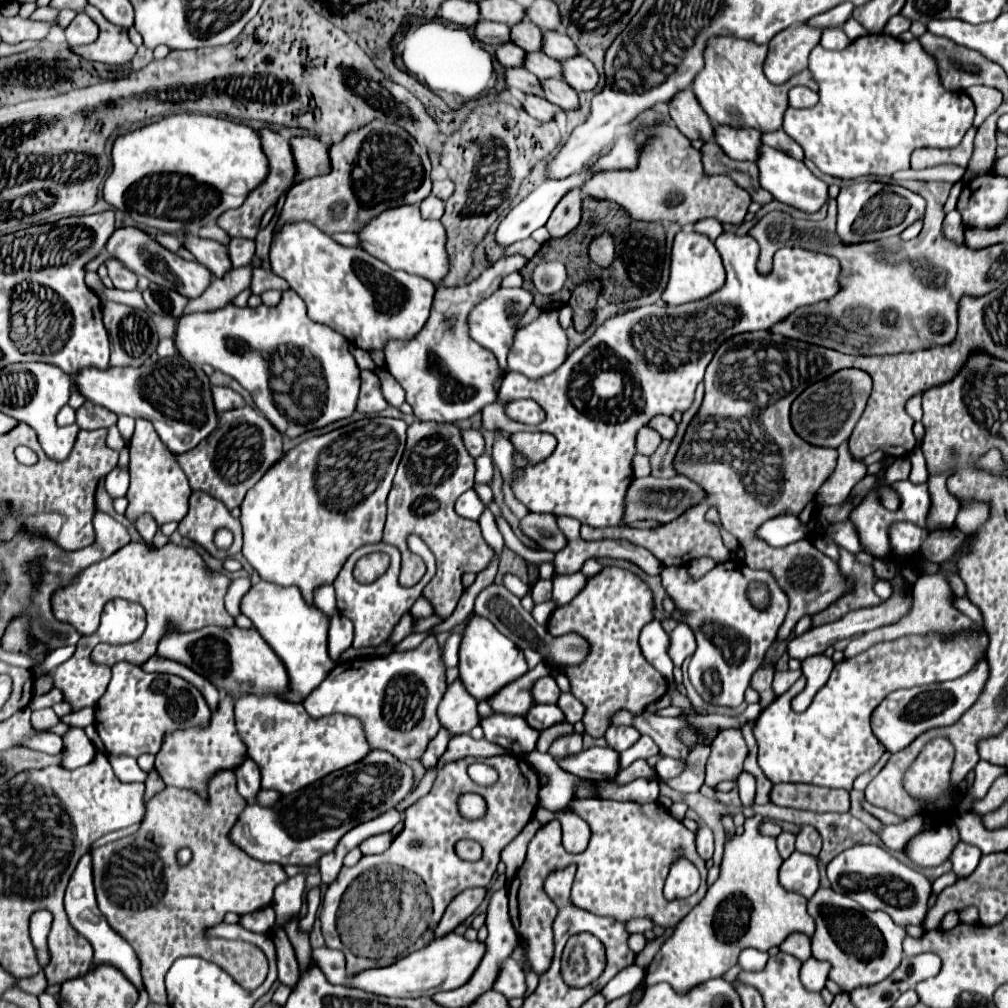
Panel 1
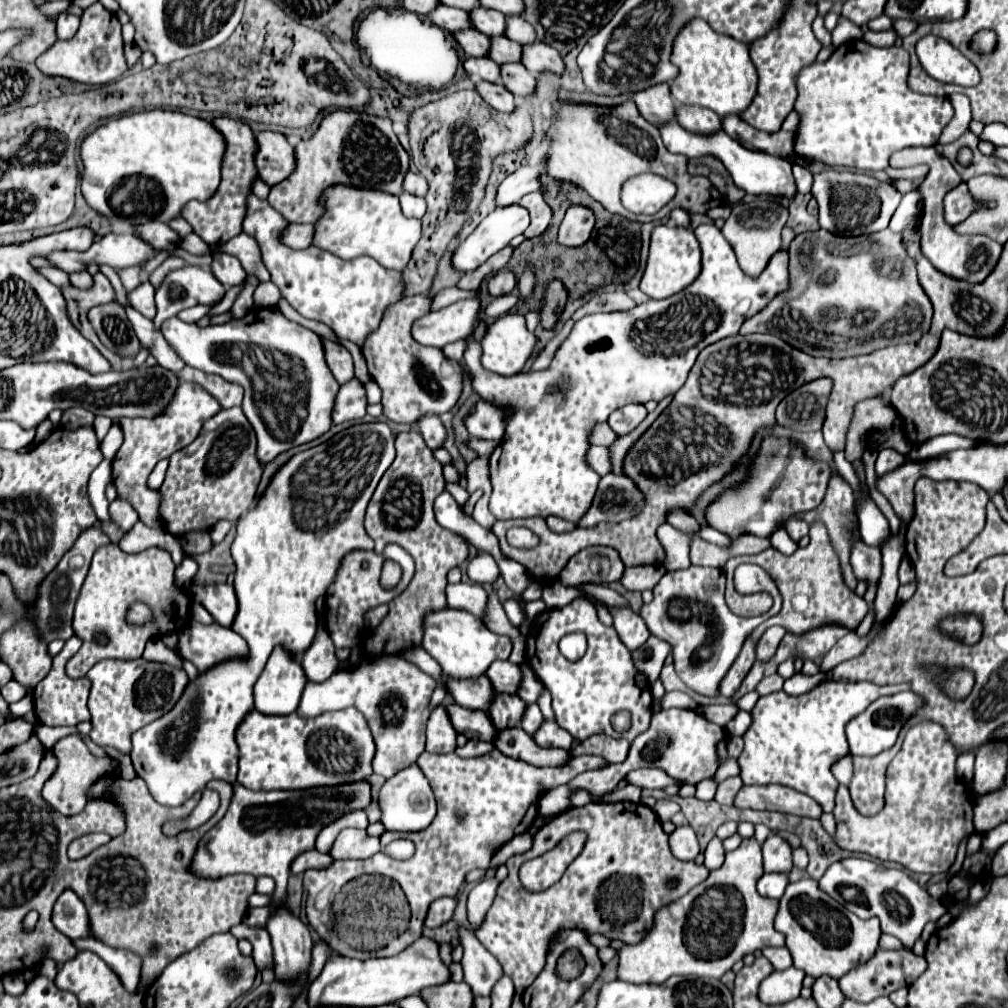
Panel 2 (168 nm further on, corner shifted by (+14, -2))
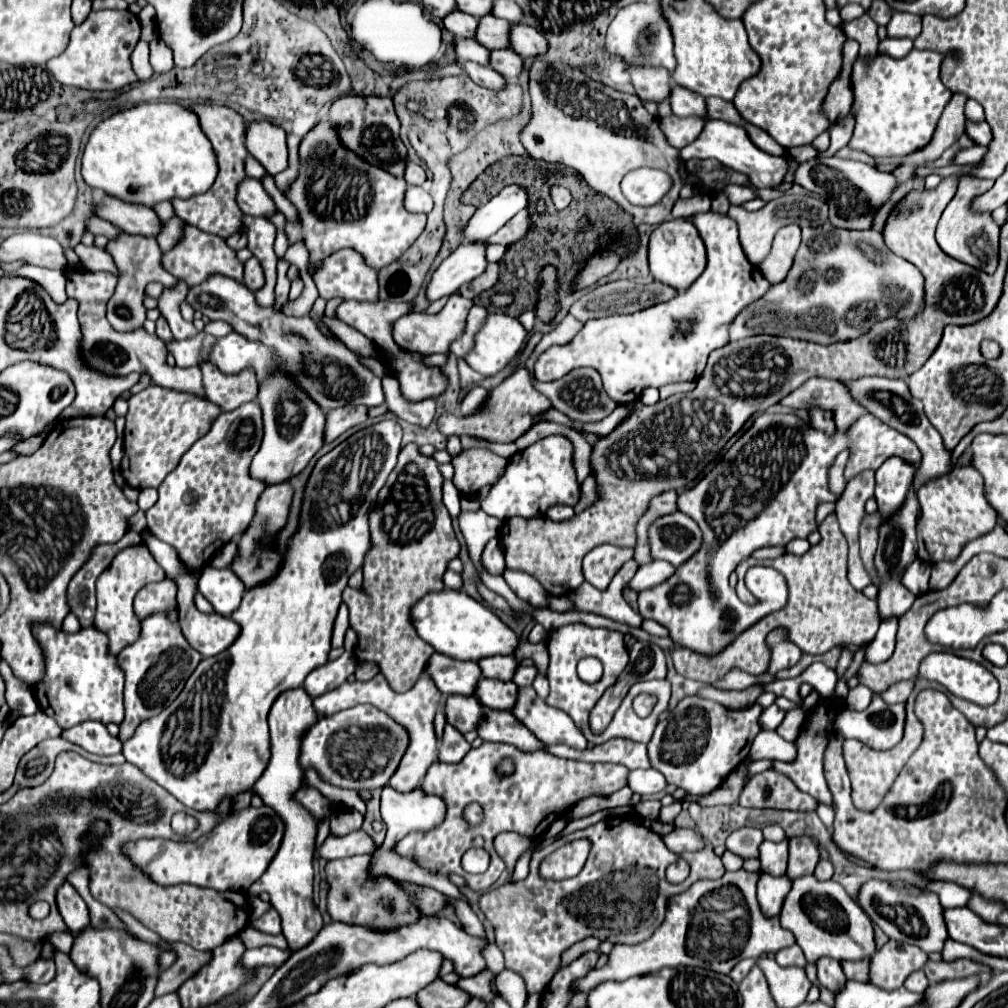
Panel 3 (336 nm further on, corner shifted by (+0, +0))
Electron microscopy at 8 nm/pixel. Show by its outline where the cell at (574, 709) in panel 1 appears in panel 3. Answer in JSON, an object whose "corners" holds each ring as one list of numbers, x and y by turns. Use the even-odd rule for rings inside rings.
{"corners":[[518,663,512,681,514,681,518,687,526,687,526,685,532,685,534,675,536,675,536,667,528,667,528,665,520,665,520,663]]}

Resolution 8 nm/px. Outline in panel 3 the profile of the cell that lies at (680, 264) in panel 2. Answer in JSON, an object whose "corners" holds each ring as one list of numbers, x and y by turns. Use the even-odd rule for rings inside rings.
{"corners":[[670,219,660,223,648,241,648,263,656,281,662,281,678,291,686,291,706,267,706,249,696,227,686,219]]}

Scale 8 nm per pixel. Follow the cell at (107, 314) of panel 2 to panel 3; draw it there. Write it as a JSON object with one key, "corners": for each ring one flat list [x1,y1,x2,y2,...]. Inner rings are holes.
{"corners":[[124,231,118,233,116,239,110,239,108,245,106,245,106,251,112,255,112,259,116,261,116,267,120,269,120,279,118,279,118,285,116,285,116,291,112,295,112,299,108,301,108,321,114,329,118,331,134,331,138,327,142,327,142,323,146,321,146,307,142,303,144,299,144,287,150,283,150,281,160,282,164,288,172,288,178,283,173,275,170,275,168,271,164,271,160,267,160,257,162,257,162,251,156,243,156,237,144,237,144,235,128,235],[120,307,126,307,130,311,128,317,122,317,118,315,118,309]]}

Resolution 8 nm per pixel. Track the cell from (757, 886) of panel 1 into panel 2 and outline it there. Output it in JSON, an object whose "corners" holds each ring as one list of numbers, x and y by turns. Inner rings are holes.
{"corners":[[750,837,742,839,740,847,726,853,726,861,708,879,696,885,690,893,662,907,654,917,654,927,644,941,618,949,618,977,630,983,658,985,672,975,694,975,720,979,744,955,764,947,782,947,786,937,774,929,778,901,758,895,756,883,762,877,760,843],[692,949,716,949,714,959,700,959]]}

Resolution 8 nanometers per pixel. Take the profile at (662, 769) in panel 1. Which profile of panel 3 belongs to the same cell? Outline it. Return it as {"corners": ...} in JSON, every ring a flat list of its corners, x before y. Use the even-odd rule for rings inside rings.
{"corners":[[634,769,628,773,628,783,626,783,632,793,638,795,650,795,666,789,666,779,660,775,656,769]]}

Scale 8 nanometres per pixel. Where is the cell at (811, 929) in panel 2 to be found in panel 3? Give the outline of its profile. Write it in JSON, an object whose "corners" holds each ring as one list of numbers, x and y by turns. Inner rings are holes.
{"corners":[[814,875,792,879,792,889,786,895,778,917,780,925,792,931,792,935,796,937,796,943,802,947,808,963,816,963,816,959,824,955,836,961,858,961,876,953,870,917,844,891,844,887,834,881,818,881,814,879]]}

